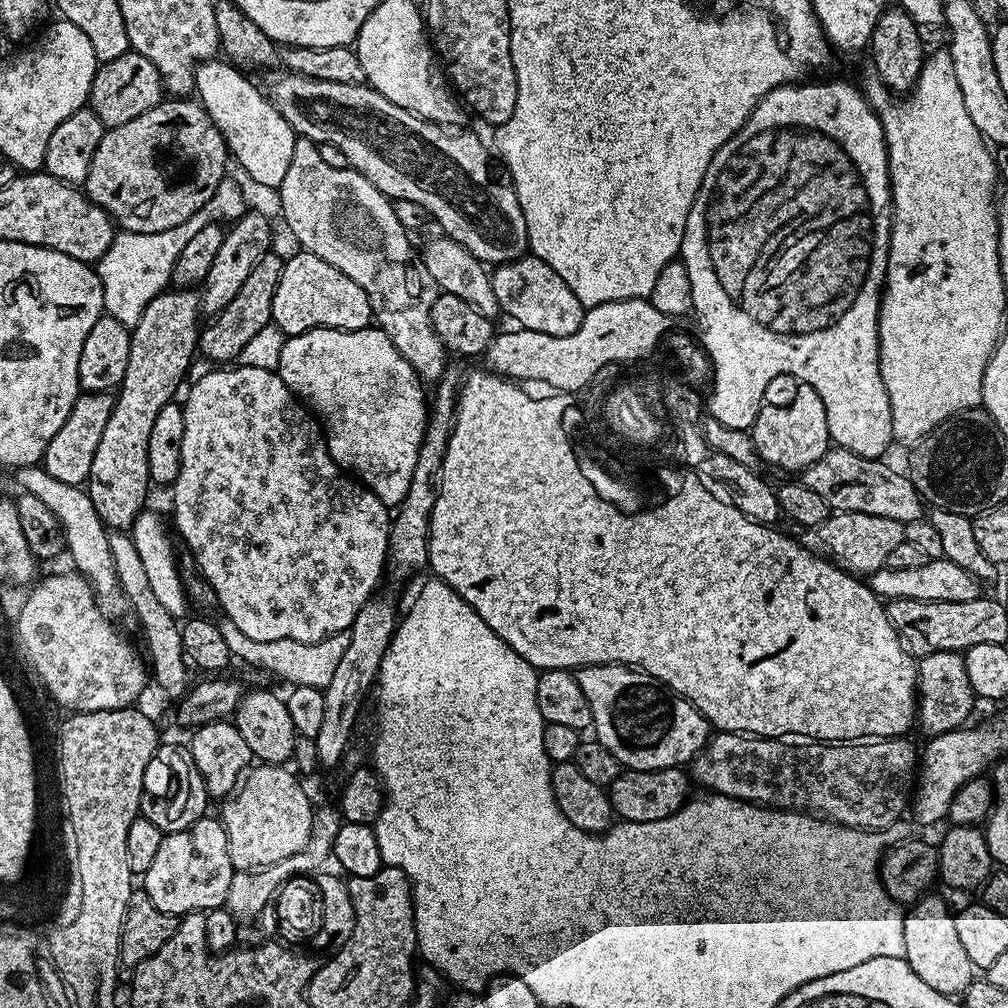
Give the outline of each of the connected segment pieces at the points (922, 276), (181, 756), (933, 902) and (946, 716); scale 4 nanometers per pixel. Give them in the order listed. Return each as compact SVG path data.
M940 50L927 57L924 61L916 84L912 87L911 92L907 93L903 98L897 98L890 89L879 80L872 78L869 79L868 88L866 87L866 95L868 103L871 104L872 109L876 111L876 117L880 120L880 125L884 131L884 145L888 151L888 181L892 184L892 229L890 230L890 242L888 243L888 277L884 280L884 290L880 298L880 373L884 379L884 385L888 391L890 398L890 410L892 411L892 438L897 445L905 444L911 446L917 444L924 436L930 435L938 425L947 420L953 419L957 414L964 414L967 408L972 408L975 404L979 405L982 400L982 382L986 374L986 366L988 359L992 357L992 352L996 349L996 343L1000 340L1001 332L1005 331L1006 324L1004 324L1004 292L1006 292L1006 285L1002 282L1002 270L1000 269L1000 255L998 254L998 222L996 221L996 205L997 201L992 200L992 187L998 184L998 177L996 174L996 157L990 151L989 145L986 143L983 136L981 136L978 126L974 126L974 122L970 122L970 114L966 114L966 102L962 102L962 90L958 90L958 78L954 75L954 62L950 58L950 54L946 50Z
M161 743L154 758L150 758L150 766L146 766L146 778L142 778L139 815L154 822L154 826L158 826L165 834L181 832L207 813L204 811L208 803L210 797L202 782L202 774L198 774L198 766L194 766L191 747Z
M929 894L911 905L910 911L904 917L904 954L903 957L908 961L909 966L926 982L926 986L934 986L943 996L953 998L959 997L972 985L973 980L977 979L978 969L974 962L970 962L970 954L962 946L962 941L958 938L958 929L955 928L956 921L953 909L948 909L948 904L937 894Z
M939 652L919 657L916 691L918 728L921 728L928 738L965 727L971 721L968 719L972 716L972 707L978 704L976 692L970 686L970 674L966 674L966 662L958 652Z

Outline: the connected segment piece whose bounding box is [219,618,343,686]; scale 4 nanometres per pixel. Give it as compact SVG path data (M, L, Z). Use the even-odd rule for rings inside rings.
M227 618L219 621L222 630L222 638L230 645L233 657L237 661L245 660L256 668L265 668L276 676L291 682L307 682L317 686L323 686L330 682L332 671L336 666L336 656L342 654L342 646L339 637L328 636L325 640L319 640L313 644L306 642L294 642L293 640L279 640L278 642L254 642L254 638L246 638L242 630L234 626L234 622Z

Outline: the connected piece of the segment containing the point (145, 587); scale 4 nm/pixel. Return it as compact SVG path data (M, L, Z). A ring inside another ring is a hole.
M115 556L114 570L118 574L118 582L122 586L122 590L128 599L128 606L131 615L136 615L136 620L140 623L140 628L144 631L144 640L148 643L147 659L150 661L150 676L153 681L160 683L160 688L168 696L183 697L184 693L190 688L190 679L188 680L189 665L184 657L184 647L182 646L182 638L180 637L180 624L177 617L170 614L170 610L166 610L166 606L162 606L162 602L158 602L158 597L154 594L154 590L150 590L150 581L146 579L146 569L142 567L142 558L136 556Z

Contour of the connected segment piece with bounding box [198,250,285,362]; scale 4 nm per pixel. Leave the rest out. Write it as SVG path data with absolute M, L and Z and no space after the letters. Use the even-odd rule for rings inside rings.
M269 250L260 257L260 261L250 270L246 282L234 294L230 306L226 306L214 319L207 323L200 334L198 352L201 357L215 362L232 362L242 354L242 350L258 330L262 330L272 323L272 307L274 294L278 290L278 282L282 278L285 257L279 256L276 250Z

